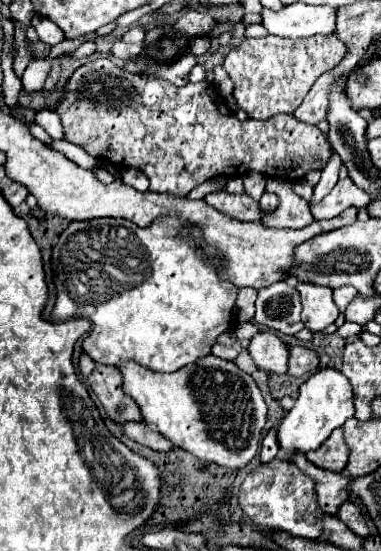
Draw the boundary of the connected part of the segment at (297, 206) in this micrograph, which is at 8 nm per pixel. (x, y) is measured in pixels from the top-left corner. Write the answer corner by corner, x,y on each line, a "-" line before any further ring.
269,177
266,189
277,194
279,206
273,213
264,213
261,225
273,229
301,229
311,225
315,219
309,211
309,203
295,195
292,182
278,177

